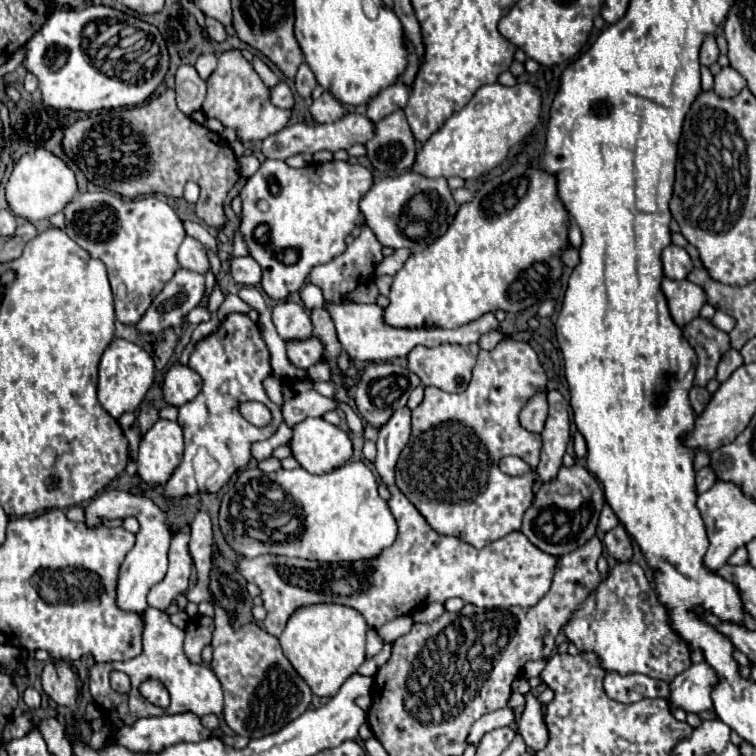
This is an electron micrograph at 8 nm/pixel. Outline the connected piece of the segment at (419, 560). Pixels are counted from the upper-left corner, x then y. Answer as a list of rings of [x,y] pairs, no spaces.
[[[399,408],[389,422],[381,426],[377,438],[377,474],[387,482],[393,498],[389,508],[399,524],[399,534],[393,548],[387,548],[377,560],[345,562],[345,564],[321,564],[287,556],[239,556],[237,566],[247,582],[253,582],[261,590],[261,598],[267,610],[265,630],[279,638],[287,620],[297,608],[311,604],[341,604],[351,606],[363,614],[367,626],[381,628],[385,622],[409,614],[415,608],[423,608],[431,602],[445,602],[453,596],[463,598],[469,604],[483,608],[509,608],[509,606],[533,606],[551,588],[553,568],[557,558],[541,552],[521,532],[477,550],[457,536],[445,536],[435,532],[421,512],[395,488],[395,464],[409,442],[411,410]]]

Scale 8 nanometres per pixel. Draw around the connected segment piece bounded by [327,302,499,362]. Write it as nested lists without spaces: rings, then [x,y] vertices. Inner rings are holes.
[[[341,302],[341,304],[327,304],[327,310],[333,318],[335,330],[337,330],[337,340],[341,342],[341,348],[359,362],[373,362],[373,360],[393,360],[393,358],[405,358],[415,346],[437,346],[437,344],[471,344],[479,342],[479,336],[491,330],[499,328],[497,318],[489,312],[483,314],[481,318],[453,328],[453,330],[443,330],[443,328],[419,328],[419,330],[403,330],[403,328],[389,328],[383,322],[383,308],[377,304],[357,304],[357,302]]]

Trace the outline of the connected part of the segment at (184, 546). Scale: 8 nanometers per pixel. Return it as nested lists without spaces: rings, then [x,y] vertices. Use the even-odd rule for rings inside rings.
[[[183,524],[179,530],[173,532],[171,548],[169,548],[169,570],[167,576],[155,584],[147,596],[149,606],[157,610],[165,610],[177,594],[183,594],[189,586],[189,576],[193,568],[193,558],[189,554],[189,540],[191,540],[191,526]]]

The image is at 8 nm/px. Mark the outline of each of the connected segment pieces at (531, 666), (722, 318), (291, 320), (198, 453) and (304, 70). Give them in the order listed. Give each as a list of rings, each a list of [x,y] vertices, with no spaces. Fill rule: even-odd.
[[[533,660],[533,662],[525,664],[525,668],[523,668],[523,676],[525,676],[525,678],[535,678],[535,676],[539,676],[539,674],[543,672],[545,664],[547,664],[547,660]]]
[[[717,310],[715,312],[715,316],[713,316],[713,324],[717,326],[717,328],[721,328],[721,330],[725,330],[725,332],[731,332],[733,328],[735,328],[735,318],[733,316],[729,316],[729,314],[725,314],[725,312],[721,312],[721,310]]]
[[[291,300],[279,302],[273,308],[273,324],[277,328],[277,334],[285,342],[307,340],[313,334],[311,318],[305,314],[305,310],[299,304],[295,304]]]
[[[227,316],[215,334],[197,342],[197,348],[189,358],[189,366],[201,374],[203,390],[179,408],[177,422],[185,434],[185,454],[177,470],[163,486],[165,500],[195,492],[217,492],[237,470],[251,462],[251,442],[273,436],[281,424],[281,410],[267,398],[261,384],[263,378],[271,374],[269,350],[261,338],[259,326],[251,322],[249,316]],[[243,400],[257,400],[265,404],[273,414],[271,424],[263,428],[249,424],[237,412],[237,404]]]
[[[303,62],[303,64],[299,66],[297,76],[295,76],[295,88],[297,88],[297,92],[299,92],[303,98],[307,98],[307,96],[311,96],[311,92],[315,90],[315,86],[317,86],[317,80],[315,80],[311,68]]]

